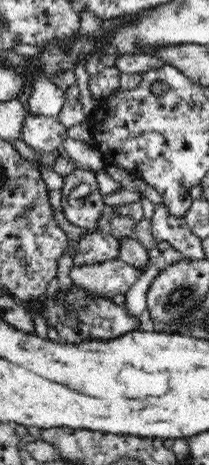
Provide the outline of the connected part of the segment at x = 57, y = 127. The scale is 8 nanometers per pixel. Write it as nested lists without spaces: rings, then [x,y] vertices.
[[[29,114],[23,120],[21,137],[33,149],[53,152],[68,138],[67,131],[56,116]]]

